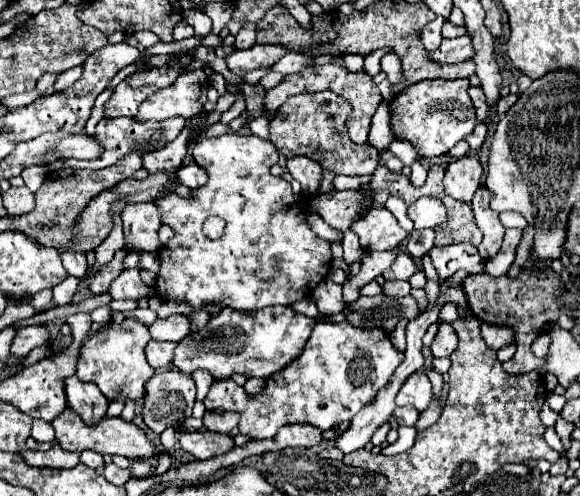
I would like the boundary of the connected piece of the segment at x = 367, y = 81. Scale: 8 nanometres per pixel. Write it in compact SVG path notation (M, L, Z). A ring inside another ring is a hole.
M333 63L329 65L323 65L321 71L301 71L297 75L289 75L285 77L285 81L281 85L277 85L275 89L269 89L267 91L267 97L265 97L265 107L269 109L269 113L275 111L275 107L281 107L291 95L299 95L299 93L313 93L313 91L333 91L337 95L343 95L351 105L353 105L353 113L351 117L347 119L347 129L349 129L349 137L351 141L363 145L367 143L367 135L369 135L369 125L371 125L371 117L375 115L379 103L381 103L381 93L377 89L377 85L373 83L373 77L361 69L357 73L351 73L351 71L345 71L343 67L337 67Z

